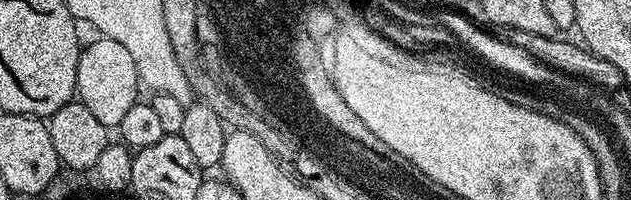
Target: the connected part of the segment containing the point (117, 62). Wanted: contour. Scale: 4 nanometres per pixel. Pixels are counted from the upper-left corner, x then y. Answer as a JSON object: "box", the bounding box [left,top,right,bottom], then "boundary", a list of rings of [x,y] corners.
{"box":[76,38,141,130],"boundary":[[[96,38],[93,44],[85,43],[83,45],[80,57],[78,58],[76,96],[79,103],[84,104],[86,110],[90,110],[90,114],[94,114],[94,118],[98,118],[98,122],[102,122],[102,126],[106,126],[110,130],[119,129],[122,117],[130,111],[130,106],[137,104],[138,96],[136,96],[136,91],[141,91],[141,88],[138,70],[134,70],[134,58],[130,58],[130,53],[121,44],[113,40]]]}

